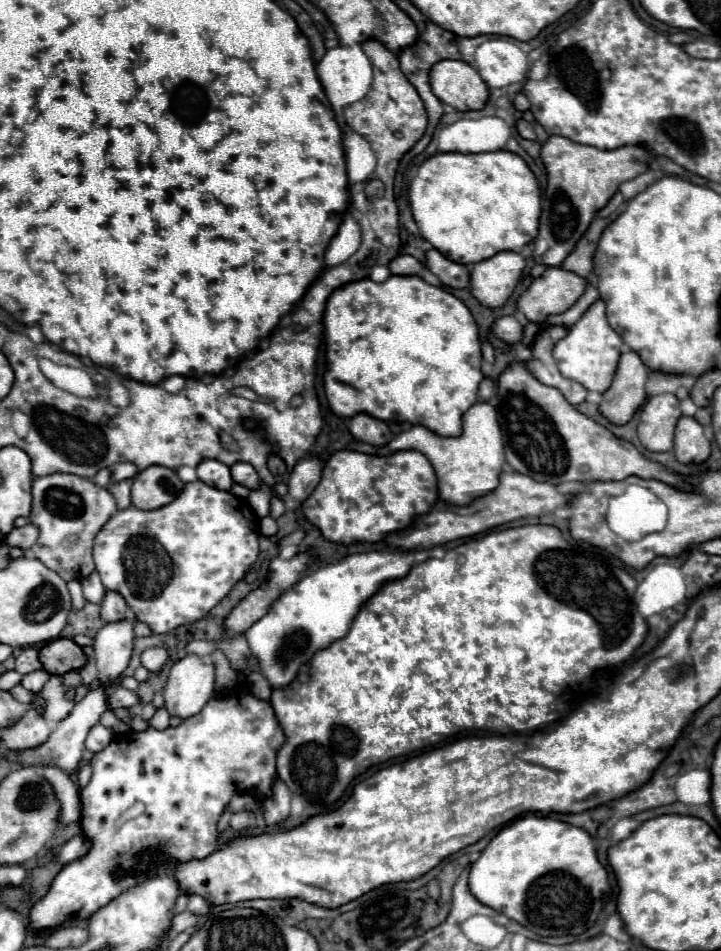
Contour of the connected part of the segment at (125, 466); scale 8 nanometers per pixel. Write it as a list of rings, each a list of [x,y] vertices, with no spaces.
[[[118,463],[112,467],[112,481],[124,481],[128,477],[134,477],[138,473],[138,469],[134,469],[134,465],[130,463]]]

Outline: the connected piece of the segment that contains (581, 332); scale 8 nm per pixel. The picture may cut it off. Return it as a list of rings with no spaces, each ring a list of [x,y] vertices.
[[[598,299],[588,307],[588,311],[580,317],[580,321],[570,327],[568,335],[554,345],[554,359],[564,377],[578,381],[588,391],[604,393],[612,383],[622,347],[624,343],[620,335],[614,329],[610,329],[606,321],[606,305],[602,299]]]

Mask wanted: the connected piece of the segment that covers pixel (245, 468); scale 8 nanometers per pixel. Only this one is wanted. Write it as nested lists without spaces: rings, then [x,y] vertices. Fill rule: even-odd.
[[[236,463],[230,467],[232,471],[232,479],[248,489],[260,489],[260,477],[256,473],[256,469],[248,463]]]

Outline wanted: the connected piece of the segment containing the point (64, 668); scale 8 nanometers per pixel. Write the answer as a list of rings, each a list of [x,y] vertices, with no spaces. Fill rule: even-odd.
[[[54,639],[40,647],[38,651],[42,669],[52,675],[64,675],[70,671],[78,671],[86,665],[86,655],[80,645],[72,639]]]

